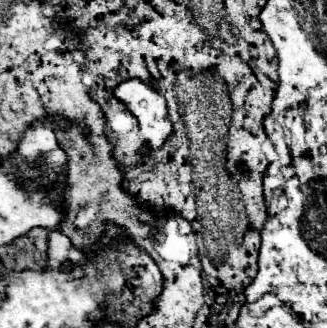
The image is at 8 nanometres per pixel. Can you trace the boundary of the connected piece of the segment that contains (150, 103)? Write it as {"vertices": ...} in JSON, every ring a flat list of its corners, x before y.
{"vertices":[[126,80,114,88,114,96,122,100,138,118,140,134,146,140,148,148,158,150,170,136,162,134,164,120,168,118,166,100,162,98,162,94,142,80]]}

